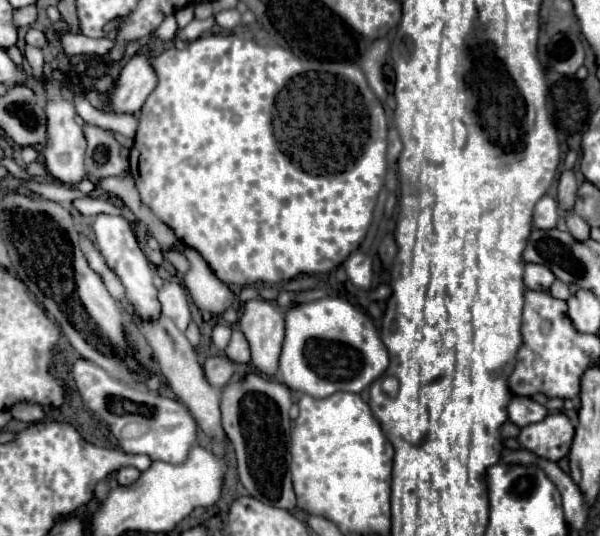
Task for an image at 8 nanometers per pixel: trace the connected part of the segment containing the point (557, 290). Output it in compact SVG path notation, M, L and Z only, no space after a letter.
M556 279L556 281L550 285L550 295L566 301L566 299L570 297L570 287L568 287L564 281L558 281L558 279Z

